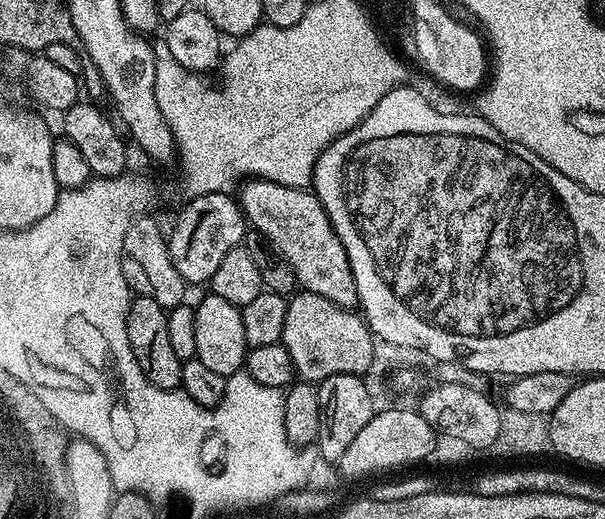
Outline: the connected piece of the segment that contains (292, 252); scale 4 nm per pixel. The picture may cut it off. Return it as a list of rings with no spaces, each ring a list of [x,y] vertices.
[[[248,178],[239,185],[238,203],[247,223],[272,244],[292,268],[297,285],[305,292],[322,294],[343,308],[359,305],[358,290],[346,250],[330,222],[323,199],[308,188],[291,188],[278,180]]]

